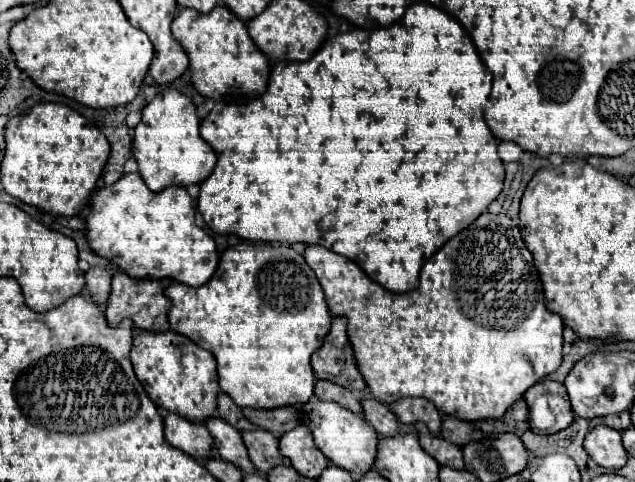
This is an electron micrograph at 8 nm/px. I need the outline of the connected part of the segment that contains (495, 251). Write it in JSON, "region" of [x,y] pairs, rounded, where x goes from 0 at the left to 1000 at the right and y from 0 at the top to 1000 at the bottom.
{"region":[[[759,442],[743,471],[737,483],[724,479],[680,529],[663,560],[657,600],[643,608],[608,604],[580,579],[561,546],[507,508],[482,512],[479,537],[513,608],[520,649],[548,662],[548,703],[564,770],[598,836],[614,840],[633,824],[668,824],[696,857],[728,873],[787,869],[838,799],[882,761],[888,670],[860,641],[854,587],[844,575],[841,537],[819,492],[819,475],[778,467],[775,442]]]}

